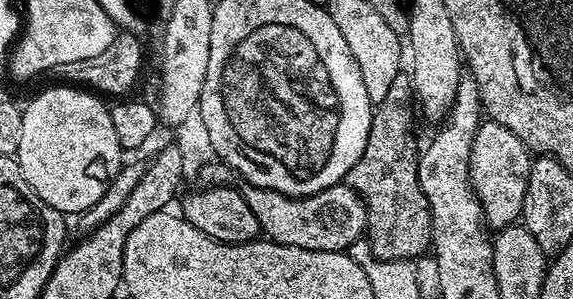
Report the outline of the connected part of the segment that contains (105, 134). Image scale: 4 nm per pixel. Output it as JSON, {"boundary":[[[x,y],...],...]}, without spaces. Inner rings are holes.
{"boundary":[[[58,85],[62,87],[50,87],[47,91],[42,91],[30,104],[25,104],[22,112],[22,120],[24,121],[24,129],[20,132],[20,149],[16,156],[18,167],[22,171],[24,181],[28,181],[28,185],[40,197],[40,201],[44,201],[48,205],[52,205],[52,209],[61,211],[63,216],[77,217],[86,211],[92,205],[96,205],[96,201],[100,201],[100,197],[104,197],[104,193],[108,189],[108,185],[112,185],[112,177],[116,177],[116,173],[121,171],[124,166],[124,148],[120,145],[120,141],[116,137],[116,129],[112,129],[112,117],[110,116],[110,108],[97,94],[91,93],[86,89],[79,89],[74,85]]]}

